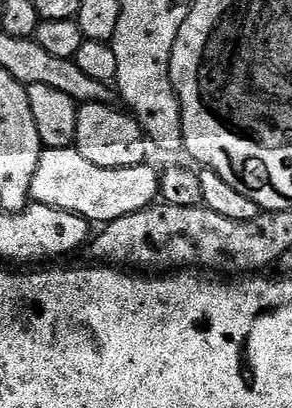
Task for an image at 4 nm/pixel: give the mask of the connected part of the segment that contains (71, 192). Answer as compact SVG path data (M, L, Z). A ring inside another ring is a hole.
M76 146L64 147L63 149L51 149L50 147L44 148L39 157L39 165L35 169L35 177L31 181L31 189L29 190L29 198L34 203L42 203L43 205L51 205L55 209L63 209L67 213L75 213L79 217L89 220L93 225L104 225L115 221L119 217L127 217L127 213L139 213L139 209L147 209L152 203L158 202L159 192L161 189L161 177L158 168L149 167L148 162L140 163L134 167L127 169L107 169L99 165L91 165L91 161L87 161L87 157L83 157L83 153L77 151Z

